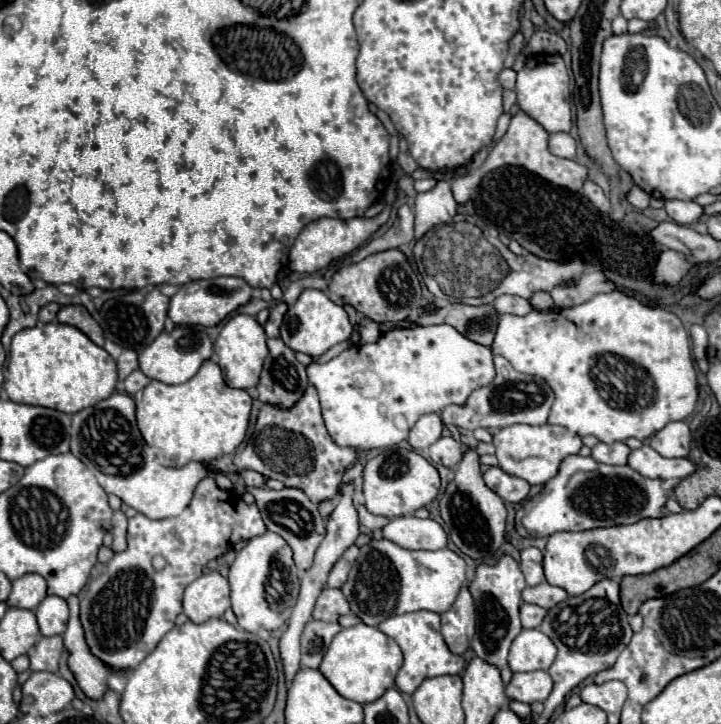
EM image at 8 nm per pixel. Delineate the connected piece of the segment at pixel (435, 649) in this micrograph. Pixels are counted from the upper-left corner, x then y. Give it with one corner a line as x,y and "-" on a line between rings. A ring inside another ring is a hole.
415,611
415,613
405,613
405,615
393,615
393,617
385,619
383,623
379,623
379,631
383,631
387,637
395,639
403,651
405,663
395,677
395,685
403,693
411,695
427,677
457,675
465,669
465,659
461,655
453,655
449,651
449,647
445,645
437,613

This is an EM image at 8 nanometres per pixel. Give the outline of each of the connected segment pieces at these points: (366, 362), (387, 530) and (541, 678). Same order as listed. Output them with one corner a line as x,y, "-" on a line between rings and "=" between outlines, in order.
443,323
381,333
375,343
353,345
327,363
311,363
307,367
307,377
309,383
319,391
323,419
331,439
341,447
355,447
361,451
375,447
393,447
405,441
409,429
421,415
441,413
451,403
463,405
475,389
493,381
495,369
493,353
489,347
465,339
455,327
=
399,517
383,527
383,537
405,549
445,549
447,535
433,519
=
547,671
515,673
511,683
507,685
507,695
523,703
535,703
535,701
543,703
551,691
553,691
553,681

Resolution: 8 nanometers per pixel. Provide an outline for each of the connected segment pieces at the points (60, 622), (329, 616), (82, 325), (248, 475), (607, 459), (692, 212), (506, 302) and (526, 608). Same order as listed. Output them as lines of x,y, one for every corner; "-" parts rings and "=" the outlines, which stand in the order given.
45,597
37,611
35,611
37,623
39,623
39,631
43,637
53,637
53,635
63,635
67,619
69,619
69,609
65,599
61,597
=
325,587
315,603
313,619
321,621
337,621
341,615
349,613
349,603
345,601
343,593
333,587
=
81,305
61,307
61,311
57,313
57,319
59,319
59,323
77,327
77,329
83,331
95,345
103,347
103,343
105,343
103,331
101,331
101,327
97,325
97,321
89,315
89,311
87,311
85,307
81,307
=
245,469
245,471
241,471
239,475
241,475
241,479
243,479
243,483
245,483
247,487
263,487
263,483
265,483
265,477
259,475
257,471
=
597,443
593,447
593,459
599,463
607,463
607,465
625,465
629,459
631,449
625,443
=
677,199
665,201
665,211
679,225
691,225
691,223
699,221
703,215
701,205
697,205
693,201
677,201
=
501,295
499,299
493,301
493,307
499,311
499,313
509,313
509,315
529,315
533,311
533,307
529,305
527,299
521,299
521,297
515,297
515,295
=
529,603
521,605
521,625
525,629
537,629
543,623
545,615
547,615
547,611
543,607
529,605

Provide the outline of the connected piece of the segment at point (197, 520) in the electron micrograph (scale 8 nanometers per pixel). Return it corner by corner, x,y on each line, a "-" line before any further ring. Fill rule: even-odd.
203,479
193,495
191,505
173,519
161,519
153,521
145,515
137,513
129,519
127,529
127,549
119,555
115,555
109,563
97,567
85,589
79,593
81,601
81,623
85,629
85,639
89,643
89,649
93,655
97,655
101,661
109,663
113,669
135,669
161,641
165,633
169,633
175,625
177,615
181,613
181,599
185,593
185,587
199,579
203,575
203,569
209,561
221,557
225,551
229,551
237,541
251,539
265,533
265,525
261,523
261,515
257,511
257,505
247,505
241,495
235,491
223,491
215,485
215,479
-
155,555
165,557
167,565
161,571
155,571
151,561

